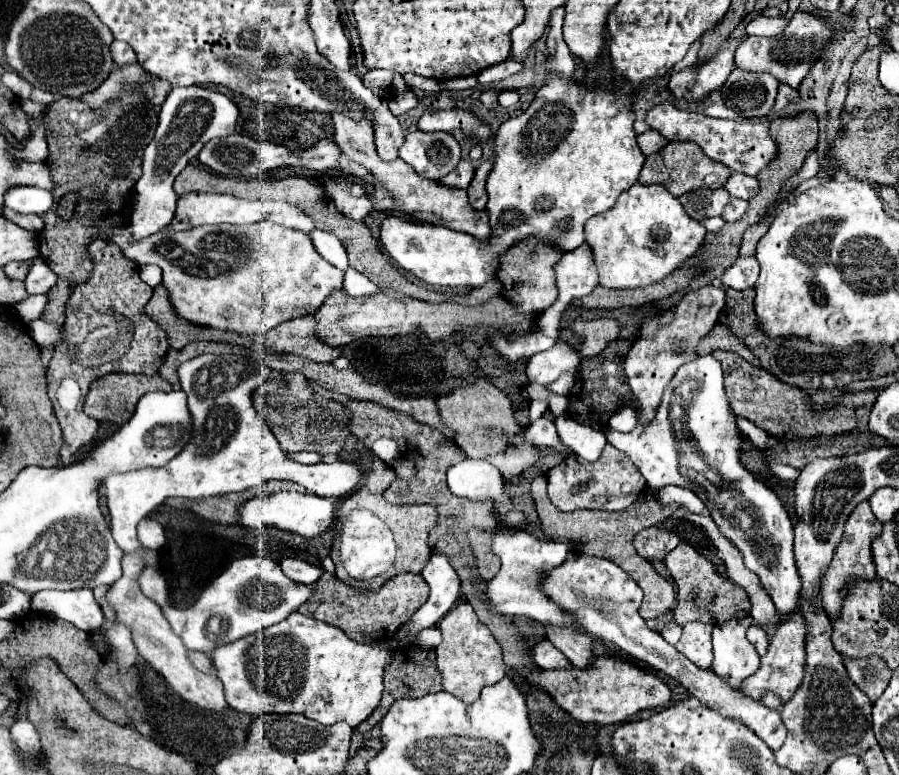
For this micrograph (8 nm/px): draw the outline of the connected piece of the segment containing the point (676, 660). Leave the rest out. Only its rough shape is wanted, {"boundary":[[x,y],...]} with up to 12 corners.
{"boundary":[[580,552],[540,590],[576,624],[680,680],[772,750],[776,710],[698,670],[638,614],[640,586]]}

